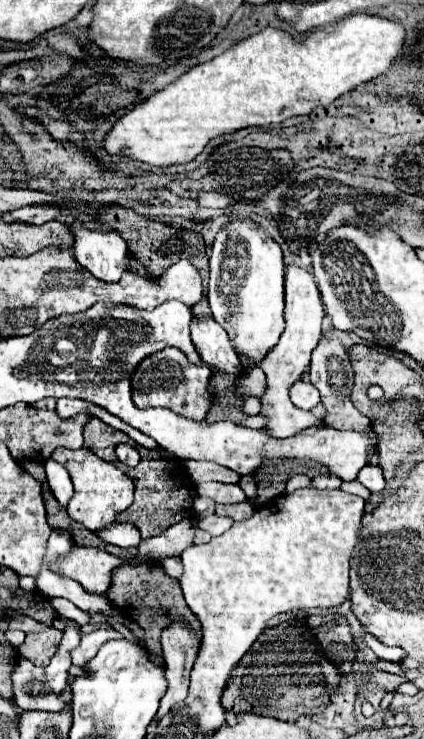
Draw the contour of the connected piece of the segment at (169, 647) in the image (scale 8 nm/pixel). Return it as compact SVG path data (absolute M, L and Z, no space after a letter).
M181 620L181 622L173 622L163 630L161 646L167 666L169 688L161 700L161 708L155 720L163 718L177 702L183 702L187 698L189 674L201 652L203 636L199 632L193 632L191 626L185 620Z

